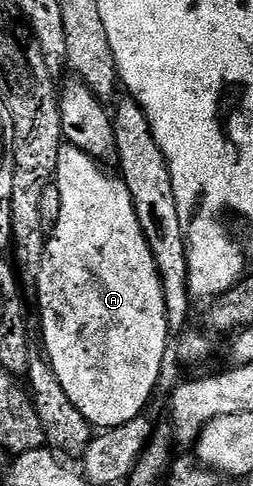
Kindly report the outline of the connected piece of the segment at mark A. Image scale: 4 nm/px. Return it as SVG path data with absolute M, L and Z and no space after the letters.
M69 145L59 149L59 163L56 182L60 189L60 217L54 222L46 240L46 252L42 258L42 268L38 274L36 290L38 290L38 315L42 318L42 343L44 355L49 360L60 385L63 386L68 398L76 405L87 421L98 429L123 427L128 421L139 418L139 415L150 403L154 390L158 387L158 378L162 375L162 362L166 359L166 342L172 338L168 325L166 306L164 305L164 289L162 278L156 267L152 249L144 237L144 229L140 229L140 221L136 217L136 209L132 197L126 188L126 182L117 174L109 175L107 168L97 163L88 153Z

